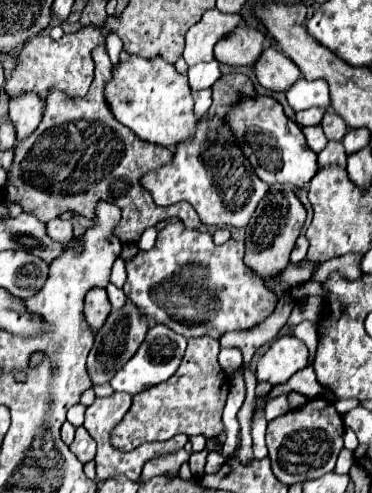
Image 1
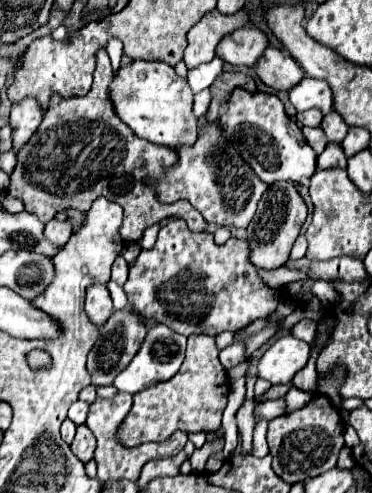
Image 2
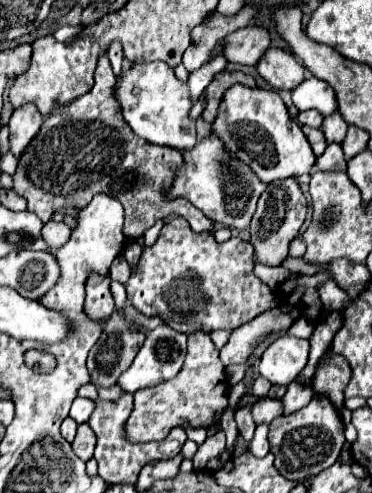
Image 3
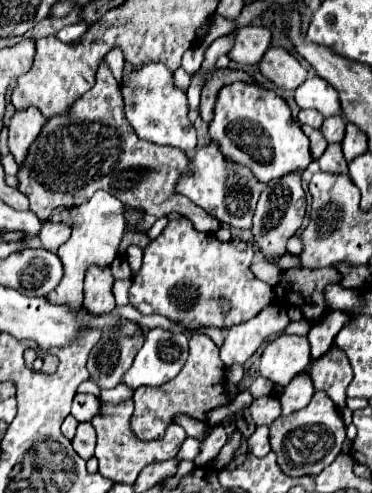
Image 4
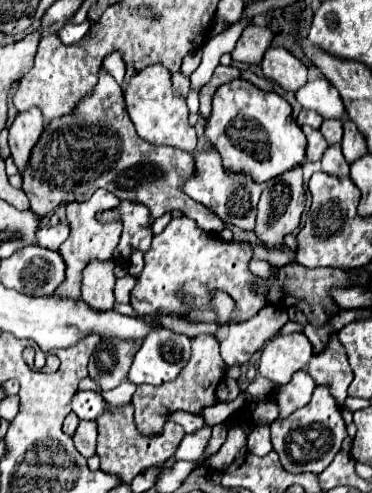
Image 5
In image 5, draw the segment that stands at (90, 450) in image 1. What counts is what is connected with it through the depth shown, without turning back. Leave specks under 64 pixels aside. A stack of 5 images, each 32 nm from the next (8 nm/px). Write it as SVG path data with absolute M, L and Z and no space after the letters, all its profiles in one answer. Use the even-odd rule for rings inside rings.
M82 420L80 424L78 424L78 428L76 428L76 434L74 434L74 446L76 446L76 450L82 454L82 456L86 456L86 458L90 458L90 456L94 456L96 454L96 422L88 422L88 420Z

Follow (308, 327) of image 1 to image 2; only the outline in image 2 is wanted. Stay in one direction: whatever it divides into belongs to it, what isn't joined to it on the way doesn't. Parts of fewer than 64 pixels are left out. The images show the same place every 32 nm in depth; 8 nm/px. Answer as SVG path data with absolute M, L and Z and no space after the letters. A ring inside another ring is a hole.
M304 319L298 322L298 324L296 324L292 328L292 335L295 336L296 338L304 340L312 348L314 345L316 331L317 331L317 323L310 319Z

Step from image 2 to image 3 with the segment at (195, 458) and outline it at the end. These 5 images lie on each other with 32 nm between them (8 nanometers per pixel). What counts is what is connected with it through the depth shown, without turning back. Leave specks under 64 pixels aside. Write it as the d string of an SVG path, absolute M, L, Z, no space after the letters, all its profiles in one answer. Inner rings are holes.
M219 428L213 436L208 437L204 443L200 445L198 452L194 454L194 458L192 458L192 462L194 462L194 470L203 470L208 460L218 457L225 449L225 446L225 434L222 429Z

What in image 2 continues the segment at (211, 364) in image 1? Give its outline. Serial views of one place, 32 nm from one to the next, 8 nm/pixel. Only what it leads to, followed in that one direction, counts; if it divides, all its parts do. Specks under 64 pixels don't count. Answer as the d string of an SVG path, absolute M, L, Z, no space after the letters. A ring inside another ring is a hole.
M190 336L186 348L186 360L172 380L156 384L156 388L146 388L134 396L132 412L120 424L120 444L140 446L142 442L162 442L172 436L172 432L182 430L192 432L218 432L222 410L226 408L228 396L228 376L218 360L218 346L212 336Z

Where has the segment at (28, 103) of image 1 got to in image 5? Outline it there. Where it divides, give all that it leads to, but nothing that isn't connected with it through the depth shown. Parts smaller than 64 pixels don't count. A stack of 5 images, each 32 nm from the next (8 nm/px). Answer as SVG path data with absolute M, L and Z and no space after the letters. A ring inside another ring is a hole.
M30 108L26 112L16 114L16 118L10 126L8 144L12 150L12 158L14 158L20 172L26 168L30 150L38 142L42 130L44 130L44 118L42 118L42 112L38 108Z

